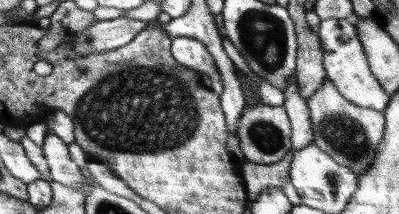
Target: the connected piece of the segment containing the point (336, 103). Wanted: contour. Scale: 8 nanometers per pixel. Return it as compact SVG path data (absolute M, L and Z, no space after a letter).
M328 78L306 100L314 134L313 143L322 151L328 152L336 163L349 167L356 175L364 173L372 163L376 148L383 138L383 112L350 103Z

